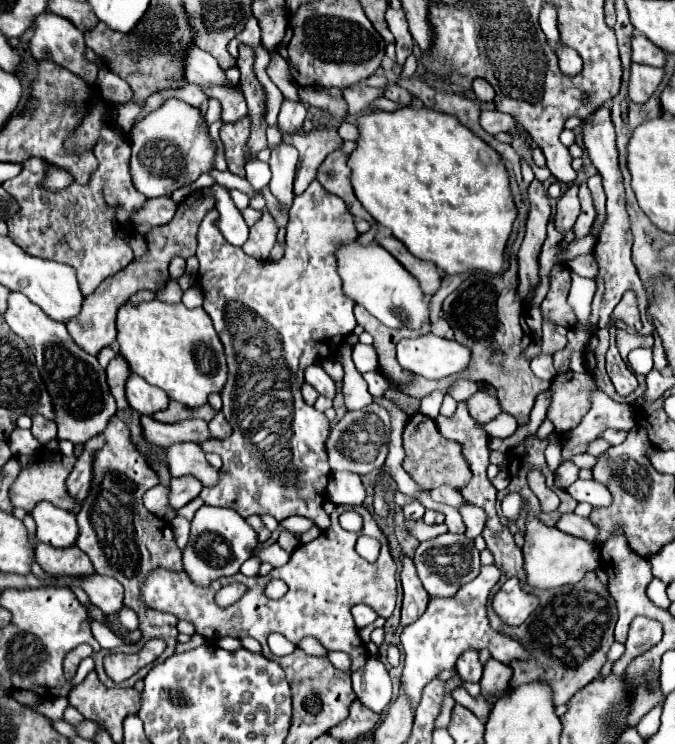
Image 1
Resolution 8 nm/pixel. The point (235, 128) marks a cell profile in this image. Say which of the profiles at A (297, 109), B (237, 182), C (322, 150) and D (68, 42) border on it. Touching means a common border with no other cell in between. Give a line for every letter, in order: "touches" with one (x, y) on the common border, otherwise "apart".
A: apart
B: touches (235, 174)
C: apart
D: apart

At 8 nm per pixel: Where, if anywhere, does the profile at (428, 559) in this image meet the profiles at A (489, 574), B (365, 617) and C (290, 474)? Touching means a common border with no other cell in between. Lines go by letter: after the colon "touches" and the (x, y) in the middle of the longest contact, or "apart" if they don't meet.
A: touches (459, 588)
B: apart
C: apart

